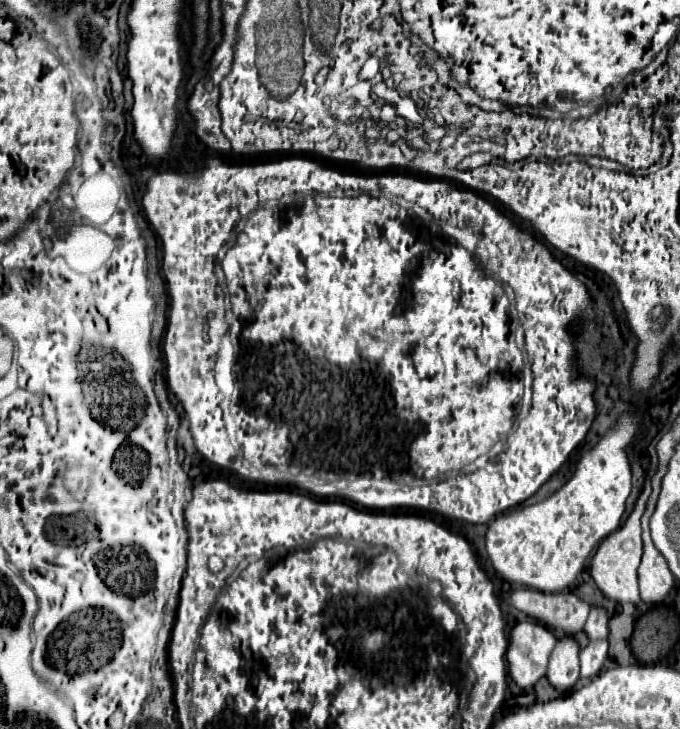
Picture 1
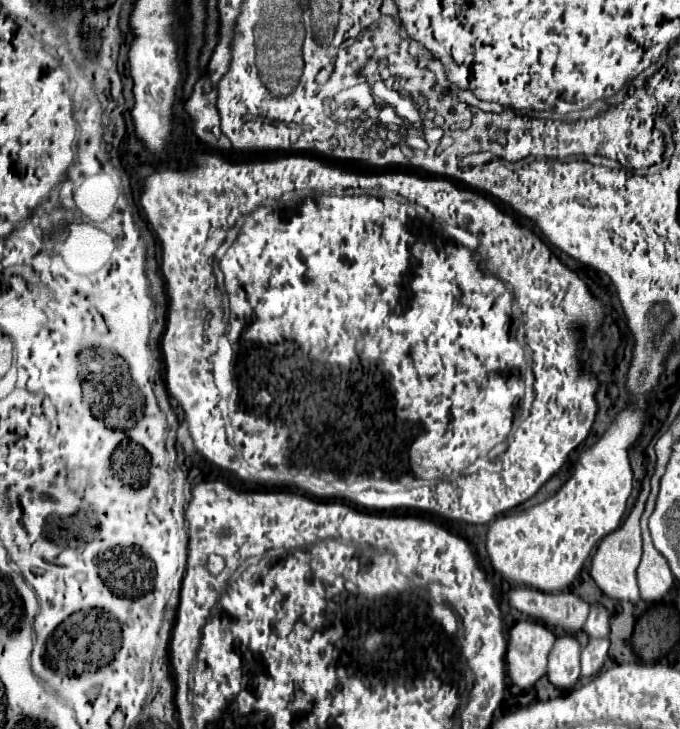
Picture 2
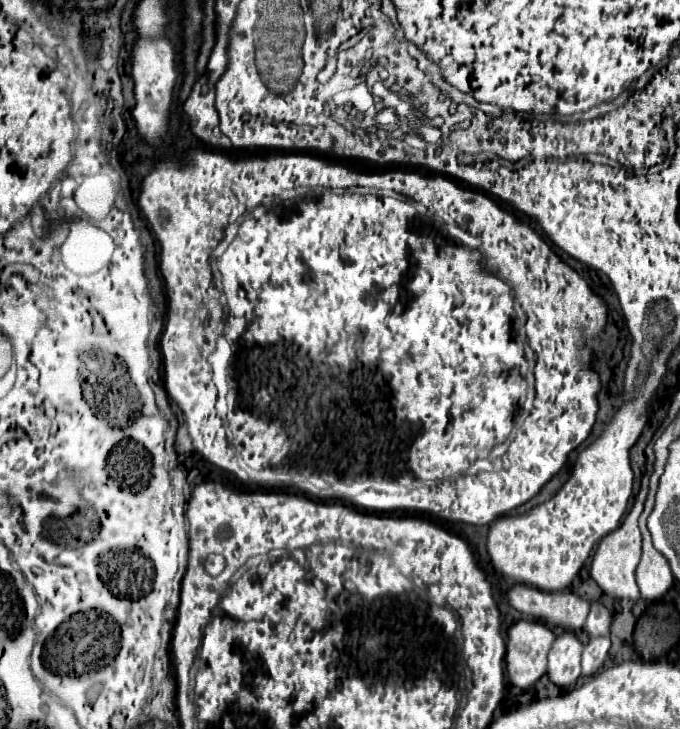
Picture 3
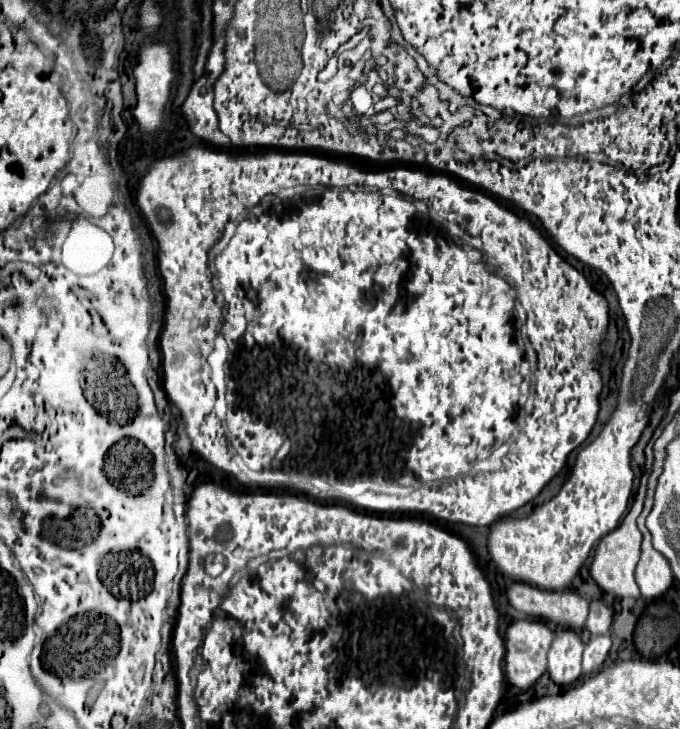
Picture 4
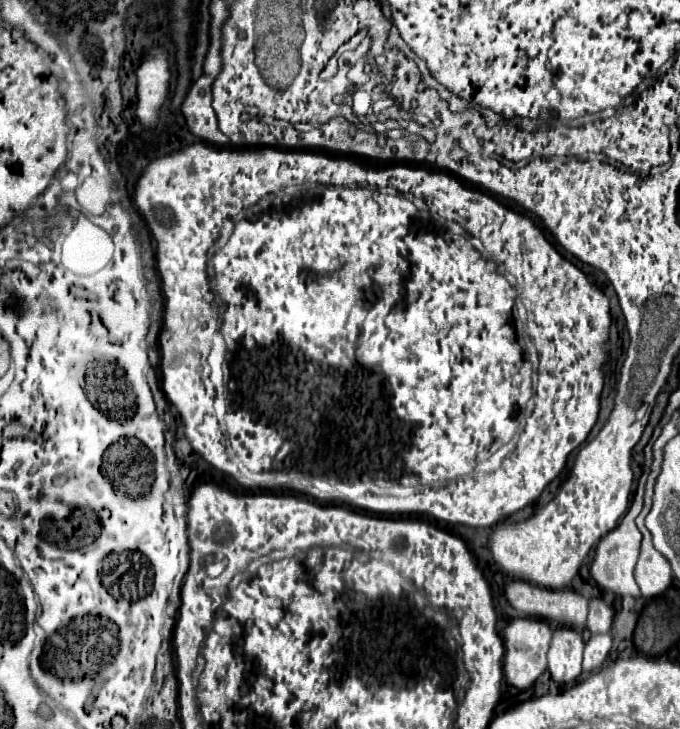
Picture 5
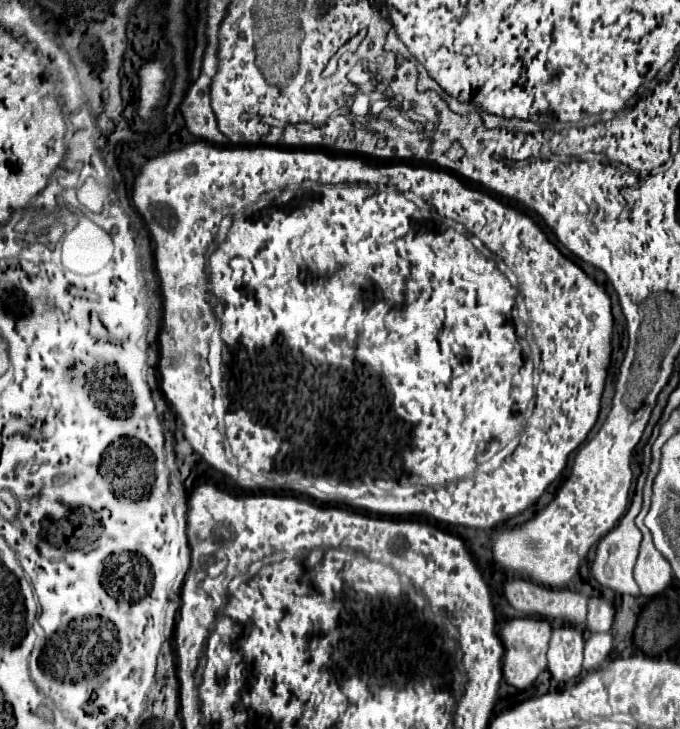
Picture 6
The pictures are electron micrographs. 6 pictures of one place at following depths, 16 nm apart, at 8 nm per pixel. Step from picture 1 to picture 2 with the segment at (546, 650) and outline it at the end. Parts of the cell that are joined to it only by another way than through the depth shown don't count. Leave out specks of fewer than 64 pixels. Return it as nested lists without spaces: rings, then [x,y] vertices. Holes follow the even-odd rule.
[[[522,620],[510,628],[506,670],[516,686],[532,686],[546,674],[546,658],[554,640],[552,630],[540,622]]]

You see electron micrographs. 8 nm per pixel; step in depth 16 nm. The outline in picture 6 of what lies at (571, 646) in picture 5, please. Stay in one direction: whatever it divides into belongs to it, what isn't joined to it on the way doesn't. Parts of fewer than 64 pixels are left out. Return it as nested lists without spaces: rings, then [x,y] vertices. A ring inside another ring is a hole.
[[[558,626],[552,632],[548,648],[548,670],[558,682],[568,682],[582,672],[584,636],[572,626]]]

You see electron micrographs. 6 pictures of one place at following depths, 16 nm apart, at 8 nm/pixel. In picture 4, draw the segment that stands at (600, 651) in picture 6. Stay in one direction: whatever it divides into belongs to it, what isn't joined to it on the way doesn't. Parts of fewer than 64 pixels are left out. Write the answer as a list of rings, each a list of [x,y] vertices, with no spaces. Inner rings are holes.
[[[604,634],[604,636],[592,636],[588,640],[588,644],[586,644],[586,648],[584,648],[582,670],[586,674],[592,674],[594,670],[598,670],[604,664],[604,660],[606,660],[606,656],[610,652],[610,646],[612,646],[612,640],[610,640],[608,634]]]

